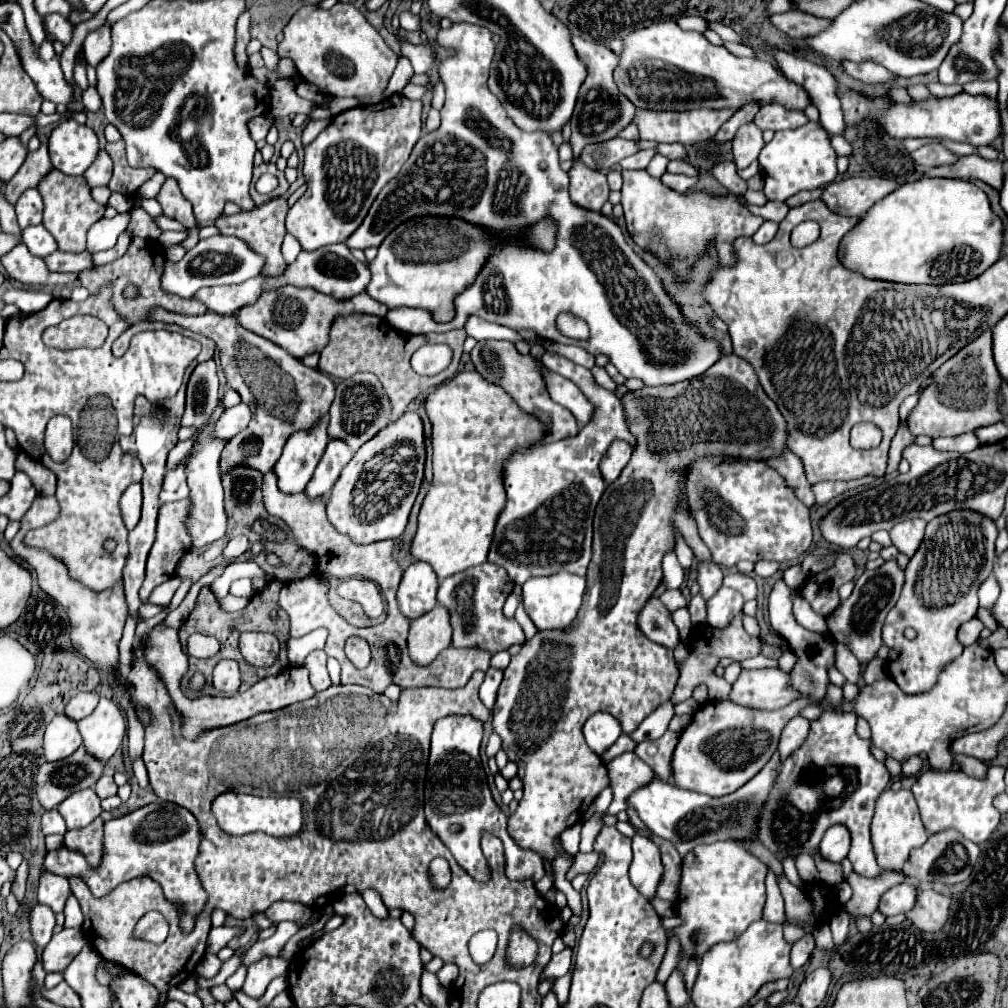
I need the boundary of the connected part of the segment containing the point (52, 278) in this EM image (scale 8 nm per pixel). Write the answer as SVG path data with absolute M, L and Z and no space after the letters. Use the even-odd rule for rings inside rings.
M25 244L15 246L11 252L1 256L1 264L5 272L23 282L23 284L41 284L41 286L63 286L77 280L77 274L55 274L49 272L45 266L45 260L39 256L33 256Z

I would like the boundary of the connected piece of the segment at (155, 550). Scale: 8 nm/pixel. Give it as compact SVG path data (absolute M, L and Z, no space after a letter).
M189 500L171 502L159 508L157 538L147 558L143 588L139 590L141 600L147 600L155 586L167 582L167 578L175 574L175 564L191 548L183 522L187 516L187 502Z

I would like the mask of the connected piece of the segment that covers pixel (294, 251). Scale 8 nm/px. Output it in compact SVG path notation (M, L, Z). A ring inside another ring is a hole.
M287 233L281 246L281 254L283 254L285 262L287 262L287 264L291 264L291 262L297 258L297 254L299 254L299 252L301 252L299 242L297 242L291 234Z

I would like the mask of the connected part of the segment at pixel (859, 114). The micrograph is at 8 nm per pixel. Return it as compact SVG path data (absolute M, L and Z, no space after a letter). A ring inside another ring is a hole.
M851 90L839 92L843 112L847 116L847 126L855 126L855 120L879 120L887 132L895 138L947 138L957 142L969 142L973 146L991 146L991 142L999 136L999 112L995 108L995 100L985 96L957 94L953 98L935 98L927 102L911 102L911 104L887 104L887 100L867 100Z

